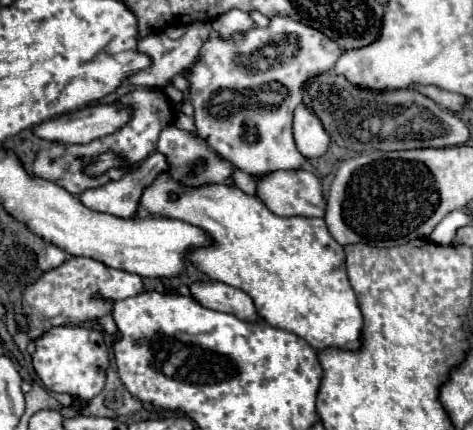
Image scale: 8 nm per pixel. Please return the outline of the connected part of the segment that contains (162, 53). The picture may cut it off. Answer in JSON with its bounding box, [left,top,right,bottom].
[126,22,212,88]

